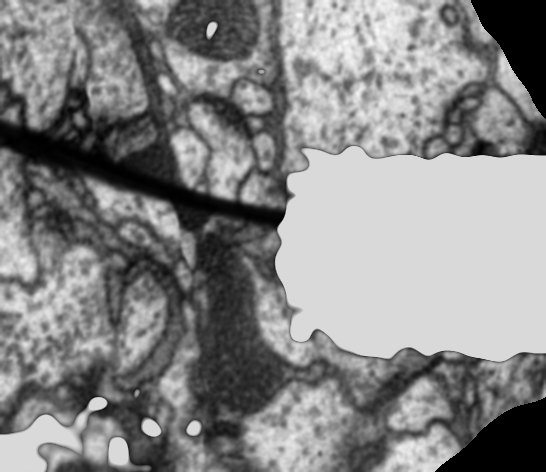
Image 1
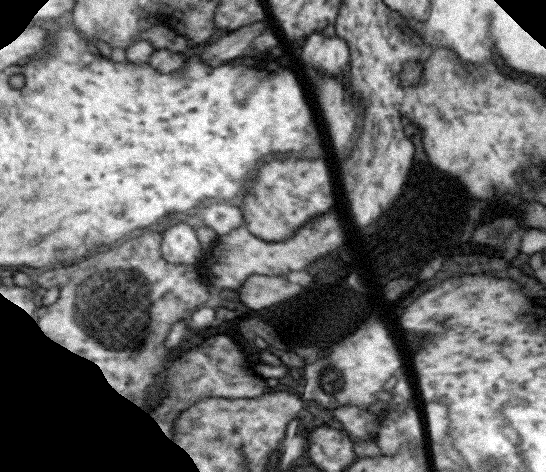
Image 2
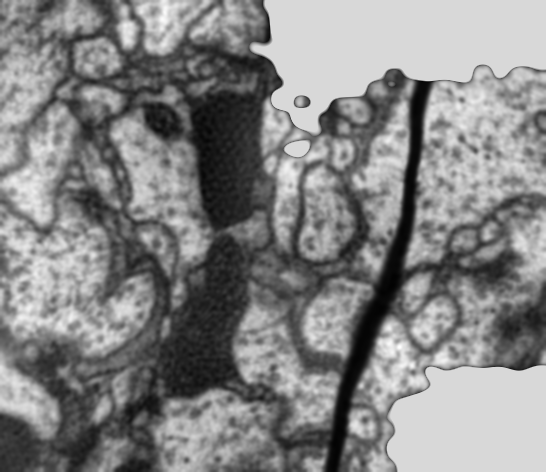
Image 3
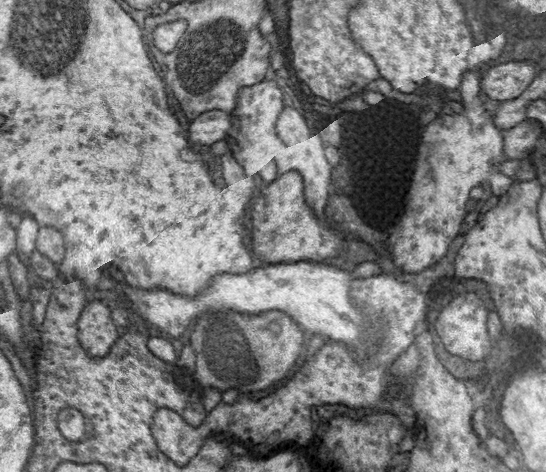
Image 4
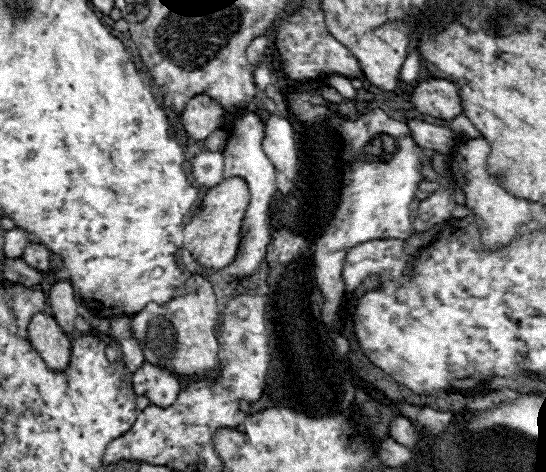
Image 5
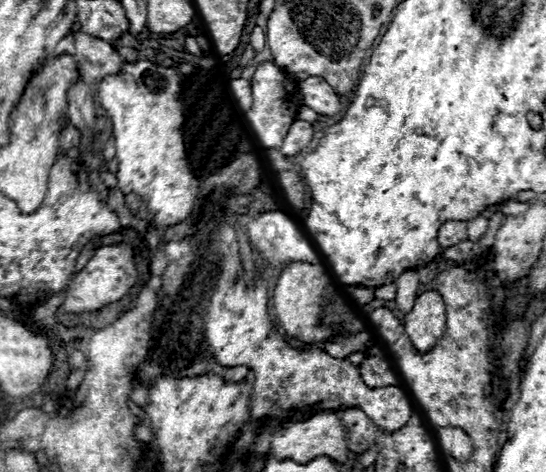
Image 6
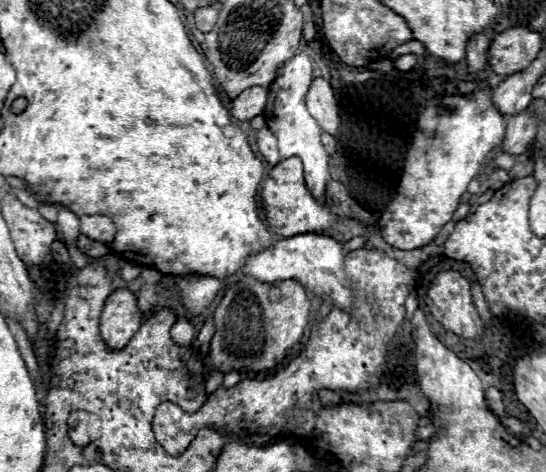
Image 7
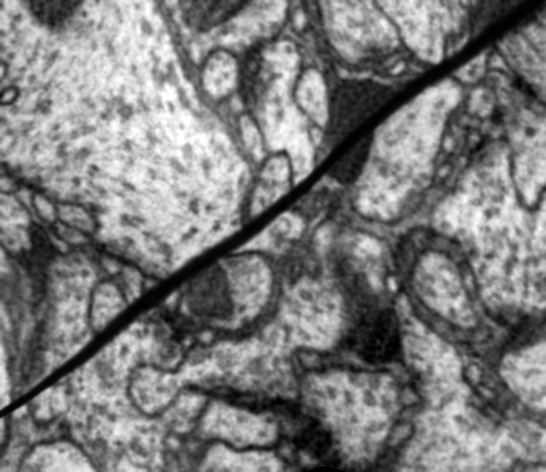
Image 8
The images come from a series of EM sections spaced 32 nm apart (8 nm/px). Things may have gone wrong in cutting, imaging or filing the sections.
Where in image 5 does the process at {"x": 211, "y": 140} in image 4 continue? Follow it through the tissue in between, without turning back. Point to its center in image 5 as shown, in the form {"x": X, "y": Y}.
{"x": 203, "y": 115}

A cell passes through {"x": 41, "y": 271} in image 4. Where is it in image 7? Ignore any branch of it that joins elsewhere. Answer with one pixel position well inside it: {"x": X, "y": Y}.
{"x": 91, "y": 247}

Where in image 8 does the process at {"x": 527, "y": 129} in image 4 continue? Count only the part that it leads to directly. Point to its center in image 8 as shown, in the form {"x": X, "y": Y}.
{"x": 481, "y": 101}

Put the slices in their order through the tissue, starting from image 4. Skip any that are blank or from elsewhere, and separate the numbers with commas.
4, 7, 8, 6, 1, 3, 2, 5

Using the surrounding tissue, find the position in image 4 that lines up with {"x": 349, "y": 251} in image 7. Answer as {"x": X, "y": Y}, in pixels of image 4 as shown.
{"x": 351, "y": 280}

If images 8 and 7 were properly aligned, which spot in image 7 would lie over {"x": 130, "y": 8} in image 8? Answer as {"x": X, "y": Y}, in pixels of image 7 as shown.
{"x": 159, "y": 41}

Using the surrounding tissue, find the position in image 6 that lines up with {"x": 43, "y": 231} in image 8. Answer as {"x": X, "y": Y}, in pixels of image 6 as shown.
{"x": 484, "y": 252}

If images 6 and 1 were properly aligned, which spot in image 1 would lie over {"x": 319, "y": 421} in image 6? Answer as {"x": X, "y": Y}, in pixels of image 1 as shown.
{"x": 413, "y": 390}

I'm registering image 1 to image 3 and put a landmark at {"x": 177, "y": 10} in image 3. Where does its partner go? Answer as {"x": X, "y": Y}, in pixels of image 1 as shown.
{"x": 52, "y": 63}

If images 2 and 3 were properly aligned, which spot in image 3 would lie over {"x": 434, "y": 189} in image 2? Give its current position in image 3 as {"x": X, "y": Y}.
{"x": 205, "y": 372}

